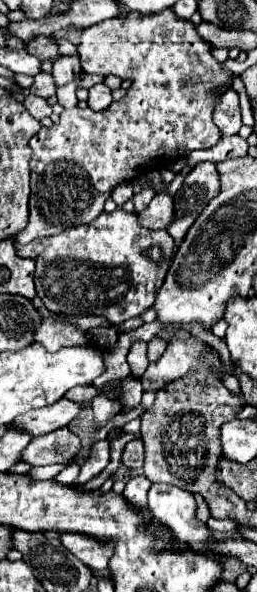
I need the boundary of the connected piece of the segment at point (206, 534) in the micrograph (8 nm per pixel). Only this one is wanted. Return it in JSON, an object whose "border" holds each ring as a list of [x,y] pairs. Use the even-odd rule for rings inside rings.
{"border":[[[153,483],[149,491],[149,509],[179,541],[199,549],[207,549],[213,543],[211,529],[197,519],[197,503],[191,493],[167,483]]]}

